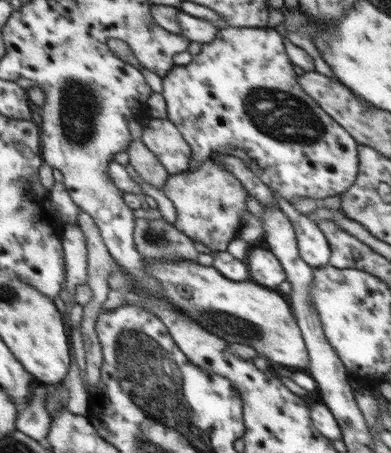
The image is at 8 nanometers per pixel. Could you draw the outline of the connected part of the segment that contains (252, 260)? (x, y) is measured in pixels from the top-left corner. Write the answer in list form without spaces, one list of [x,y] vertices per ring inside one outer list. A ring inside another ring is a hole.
[[[253,248],[248,254],[247,265],[255,283],[268,289],[274,289],[285,280],[285,268],[269,248]]]

